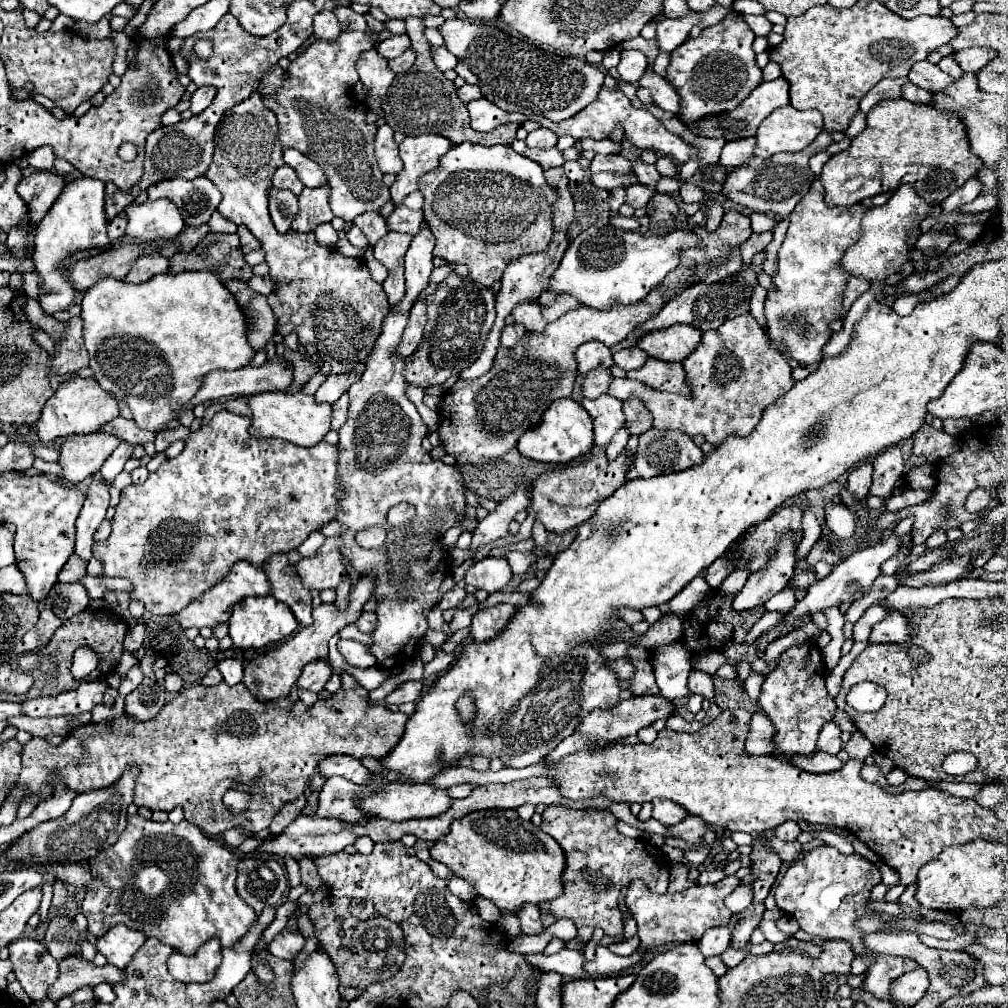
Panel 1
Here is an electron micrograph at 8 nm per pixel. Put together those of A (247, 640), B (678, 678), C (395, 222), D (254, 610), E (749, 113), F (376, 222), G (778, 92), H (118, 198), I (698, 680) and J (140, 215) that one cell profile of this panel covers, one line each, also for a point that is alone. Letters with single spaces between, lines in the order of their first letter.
A D
B
C
E G
F
H
I
J

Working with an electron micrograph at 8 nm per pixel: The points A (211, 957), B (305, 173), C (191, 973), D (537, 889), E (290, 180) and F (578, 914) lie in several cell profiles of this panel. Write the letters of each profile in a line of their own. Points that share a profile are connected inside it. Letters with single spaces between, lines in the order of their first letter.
A C
B
D
E
F

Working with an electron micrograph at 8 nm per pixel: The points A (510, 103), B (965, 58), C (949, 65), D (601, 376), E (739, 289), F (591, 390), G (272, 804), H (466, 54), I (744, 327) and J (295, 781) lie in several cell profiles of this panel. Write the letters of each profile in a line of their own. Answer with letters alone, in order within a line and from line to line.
A H
B
C
D F
E
G J
I

